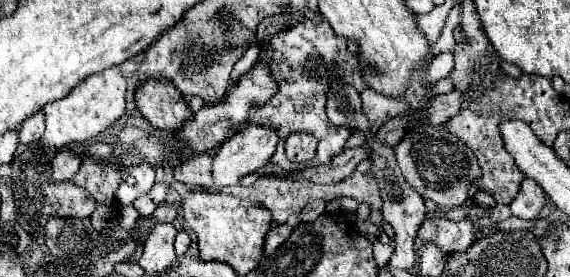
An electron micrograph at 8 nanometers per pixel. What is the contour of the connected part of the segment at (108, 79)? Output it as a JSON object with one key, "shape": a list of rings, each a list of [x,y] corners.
{"shape":[[[108,67],[106,71],[94,73],[86,77],[80,85],[76,85],[64,99],[56,99],[44,105],[46,115],[46,131],[42,135],[42,149],[62,149],[70,143],[86,141],[102,131],[106,131],[112,123],[116,123],[124,115],[128,81],[122,75],[120,67]]]}

